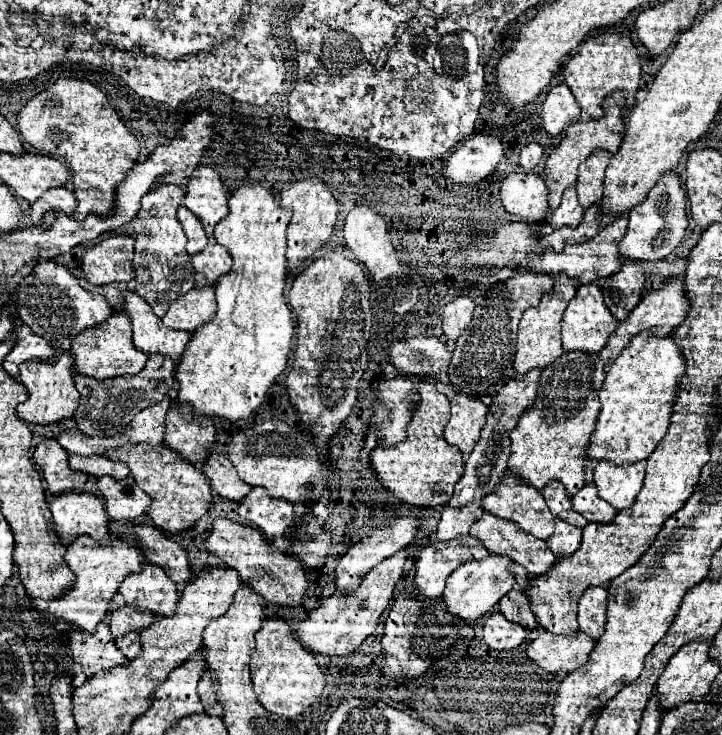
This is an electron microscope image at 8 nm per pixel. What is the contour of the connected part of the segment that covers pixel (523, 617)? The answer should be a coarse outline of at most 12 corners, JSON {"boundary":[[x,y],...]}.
{"boundary":[[517,590],[505,594],[497,606],[507,620],[523,628],[537,628],[535,614]]}

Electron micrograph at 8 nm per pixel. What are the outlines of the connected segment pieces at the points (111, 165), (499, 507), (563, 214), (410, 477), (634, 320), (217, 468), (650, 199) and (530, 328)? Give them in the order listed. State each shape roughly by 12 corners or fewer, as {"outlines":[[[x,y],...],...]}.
{"outlines":[[[61,78],[17,114],[65,160],[74,219],[107,216],[139,140],[107,96]],[[507,472],[483,510],[547,540],[555,518],[545,498]],[[567,188],[559,208],[553,210],[551,226],[575,228],[585,208],[575,188]],[[419,382],[407,440],[371,452],[383,488],[445,506],[463,454],[443,438],[449,398]],[[683,280],[645,294],[607,346],[615,360],[633,334],[659,338],[683,322],[689,302]],[[213,452],[203,474],[217,496],[239,502],[245,484],[227,456]],[[679,174],[629,212],[621,260],[661,260],[688,226]],[[579,280],[553,290],[519,322],[513,370],[545,368],[563,354],[561,318]]]}

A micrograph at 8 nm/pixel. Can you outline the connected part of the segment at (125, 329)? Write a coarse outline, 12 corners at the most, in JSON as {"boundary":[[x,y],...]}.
{"boundary":[[125,310],[71,342],[75,370],[97,380],[139,374]]}

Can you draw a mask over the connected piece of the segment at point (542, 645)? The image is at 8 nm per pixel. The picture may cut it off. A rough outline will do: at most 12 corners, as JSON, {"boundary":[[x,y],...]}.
{"boundary":[[545,632],[527,656],[549,674],[587,662],[595,642],[583,632]]}

